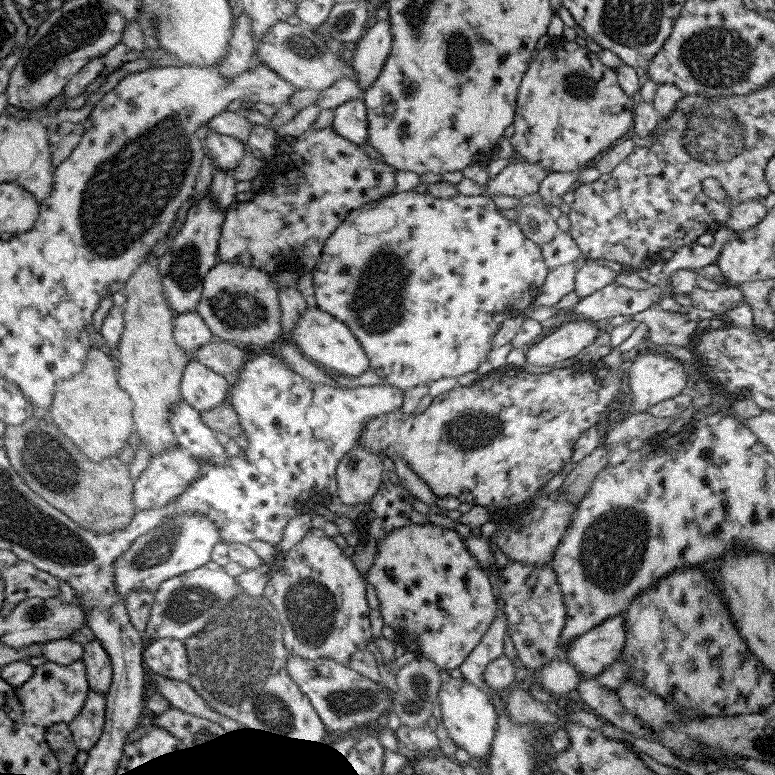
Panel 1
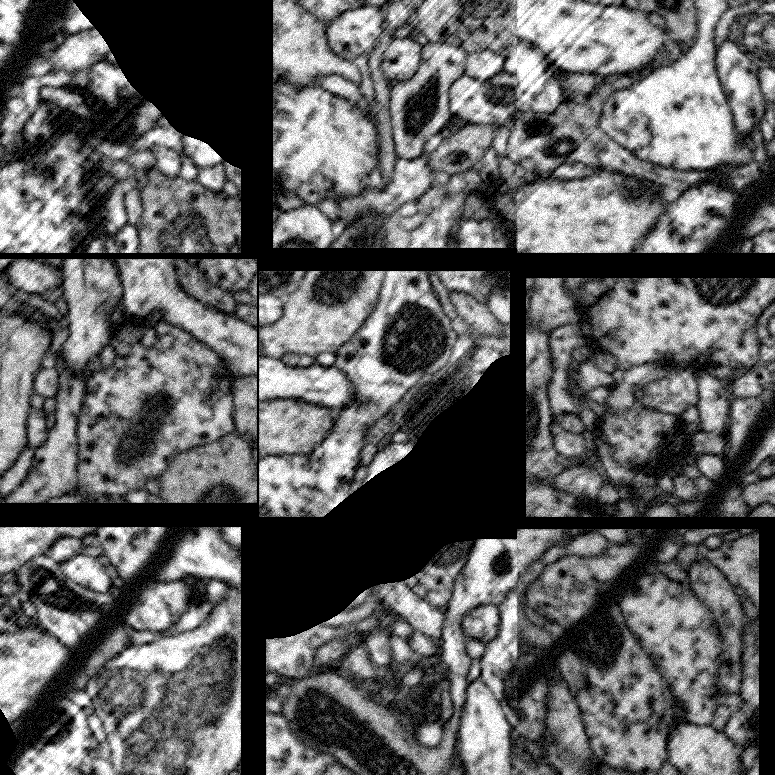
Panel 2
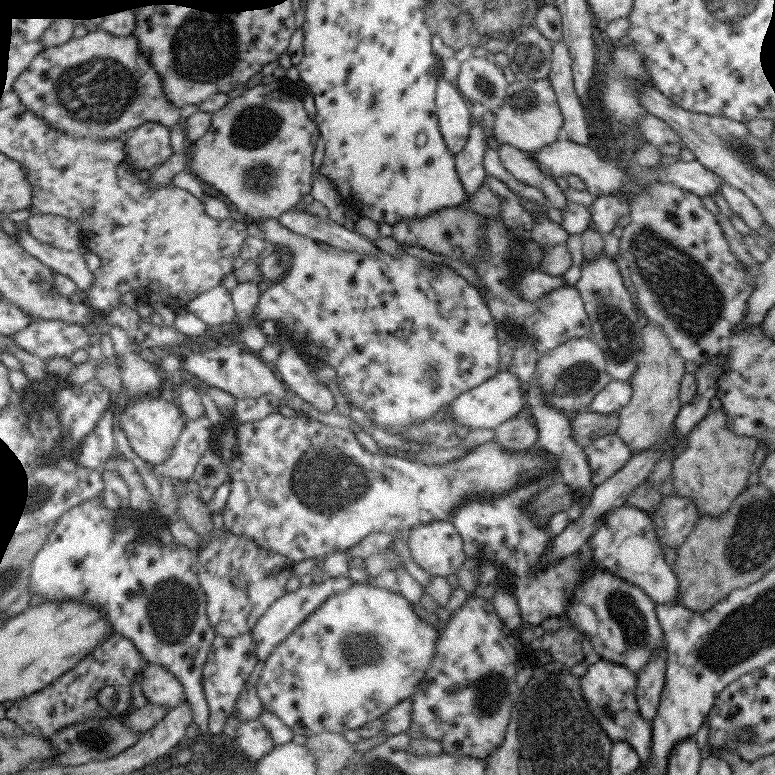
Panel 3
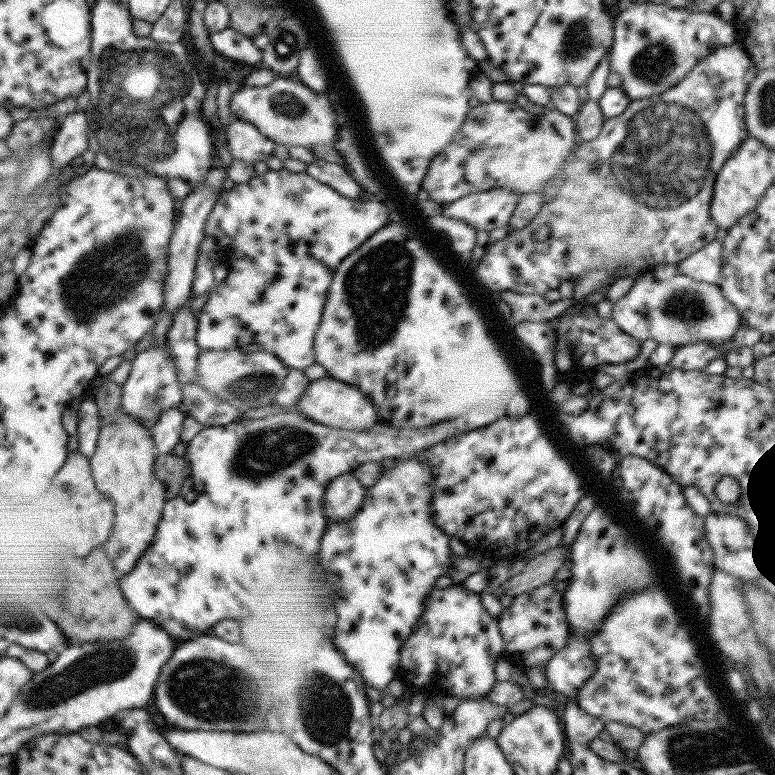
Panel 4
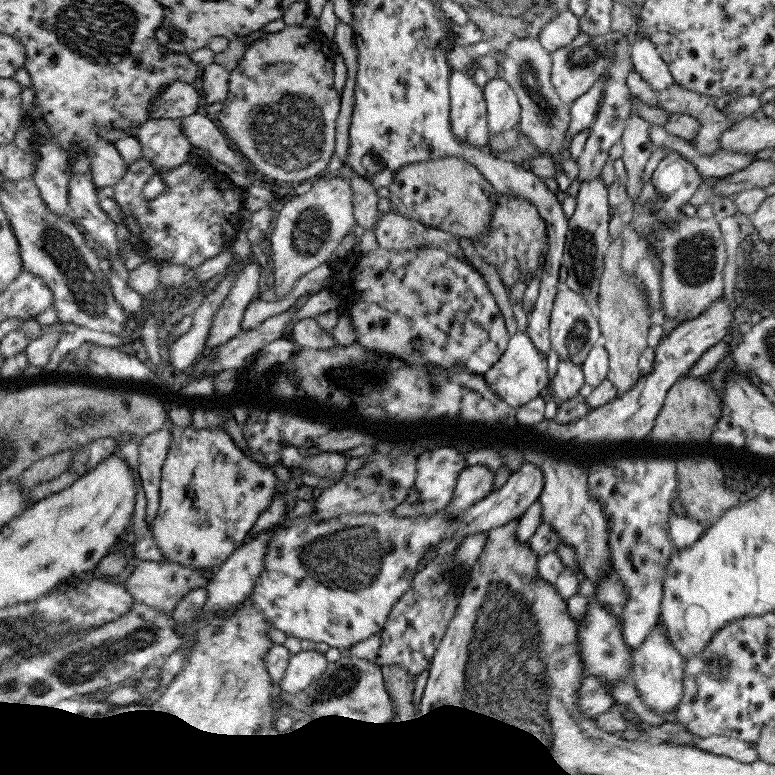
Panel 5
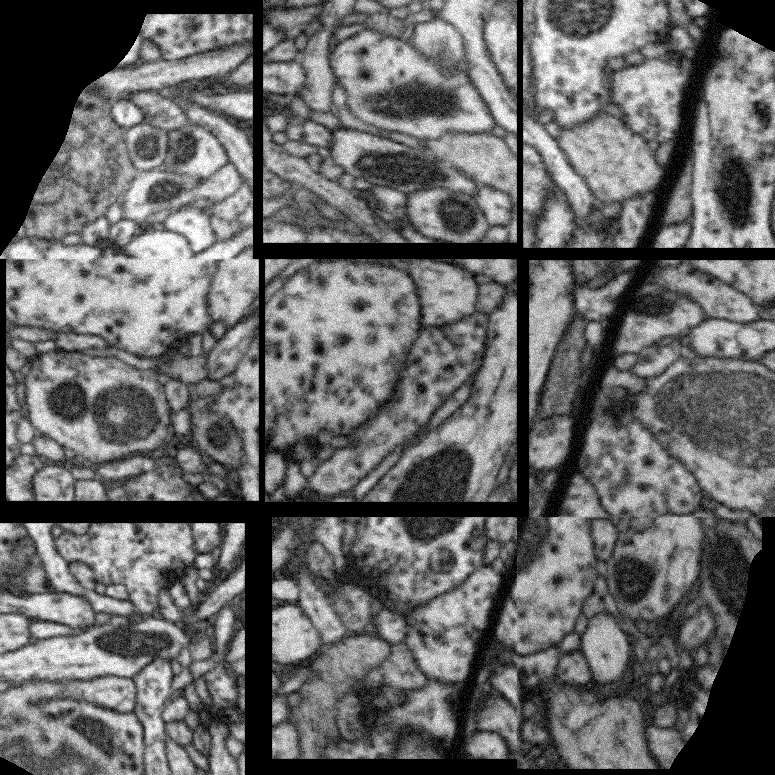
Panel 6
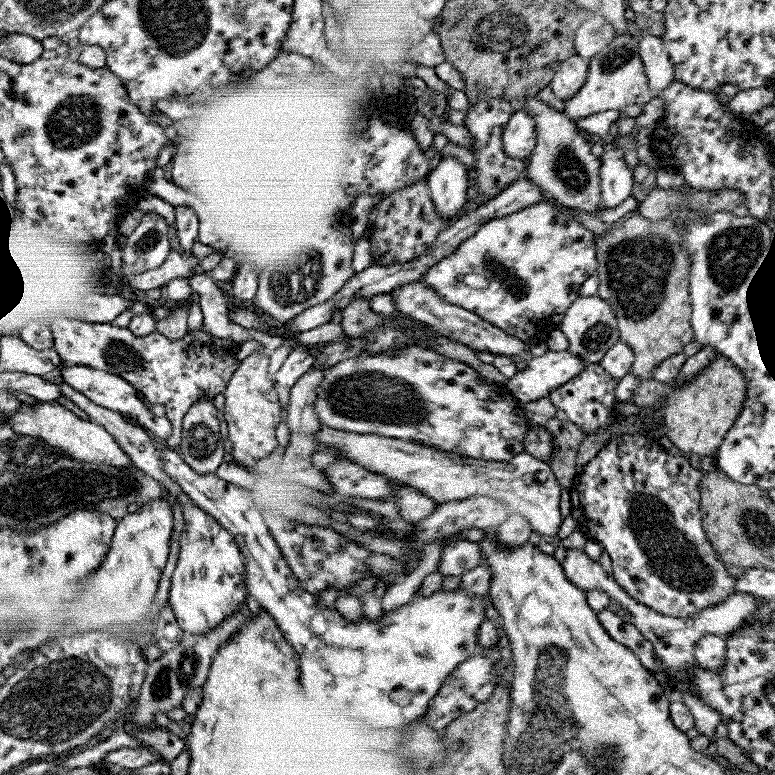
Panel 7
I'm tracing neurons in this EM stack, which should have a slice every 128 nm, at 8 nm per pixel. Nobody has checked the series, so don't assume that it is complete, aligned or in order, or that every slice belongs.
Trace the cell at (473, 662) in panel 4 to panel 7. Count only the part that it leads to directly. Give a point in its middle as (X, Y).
(386, 673)

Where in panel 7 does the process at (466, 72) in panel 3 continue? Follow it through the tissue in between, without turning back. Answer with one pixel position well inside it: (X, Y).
(561, 159)

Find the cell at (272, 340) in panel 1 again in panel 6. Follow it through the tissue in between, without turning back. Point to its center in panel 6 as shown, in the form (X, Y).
(448, 214)

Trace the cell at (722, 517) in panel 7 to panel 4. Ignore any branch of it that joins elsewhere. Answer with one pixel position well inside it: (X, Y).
(79, 593)

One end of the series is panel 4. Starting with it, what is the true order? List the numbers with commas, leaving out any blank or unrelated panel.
4, 1, 3, 6, 5, 2, 7

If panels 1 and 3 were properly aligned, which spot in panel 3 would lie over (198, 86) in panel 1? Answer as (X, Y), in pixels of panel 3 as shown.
(617, 176)

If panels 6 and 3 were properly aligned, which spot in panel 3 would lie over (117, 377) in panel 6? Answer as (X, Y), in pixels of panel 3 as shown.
(298, 159)

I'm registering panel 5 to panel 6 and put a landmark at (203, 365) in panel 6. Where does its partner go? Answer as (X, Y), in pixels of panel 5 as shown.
(361, 196)

